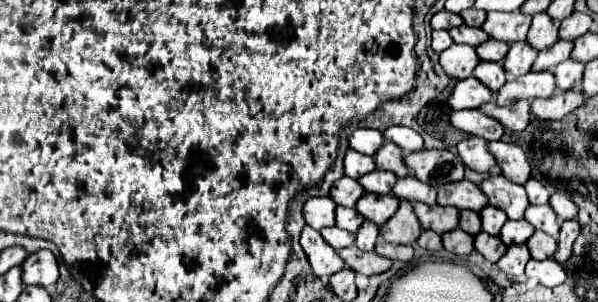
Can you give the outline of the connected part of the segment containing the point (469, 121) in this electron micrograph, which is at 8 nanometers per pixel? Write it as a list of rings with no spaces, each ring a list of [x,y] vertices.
[[[458,110],[450,114],[450,124],[456,130],[462,130],[470,136],[480,136],[488,142],[492,140],[500,140],[504,134],[504,128],[500,126],[500,122],[492,122],[492,118],[488,118],[486,114],[482,114],[480,110]]]

